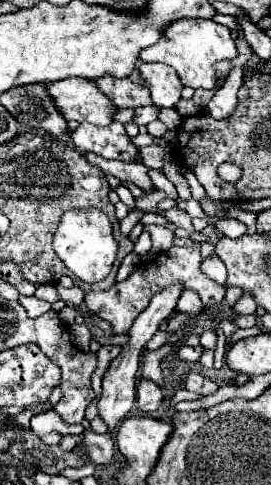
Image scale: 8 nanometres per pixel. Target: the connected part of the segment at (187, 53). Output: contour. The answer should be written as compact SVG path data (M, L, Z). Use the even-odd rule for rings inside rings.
M188 18L188 20L178 20L176 24L170 24L168 30L164 32L164 38L160 38L154 46L142 52L142 62L164 62L172 66L178 72L182 84L194 90L198 88L216 90L218 76L216 76L214 64L220 60L228 60L228 58L234 60L236 56L238 56L238 48L226 26L214 20Z

